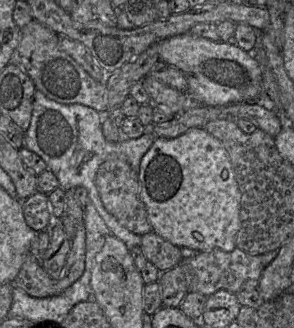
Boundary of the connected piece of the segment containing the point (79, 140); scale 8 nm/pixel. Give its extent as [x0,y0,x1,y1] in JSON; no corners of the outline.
[24,90,158,250]

